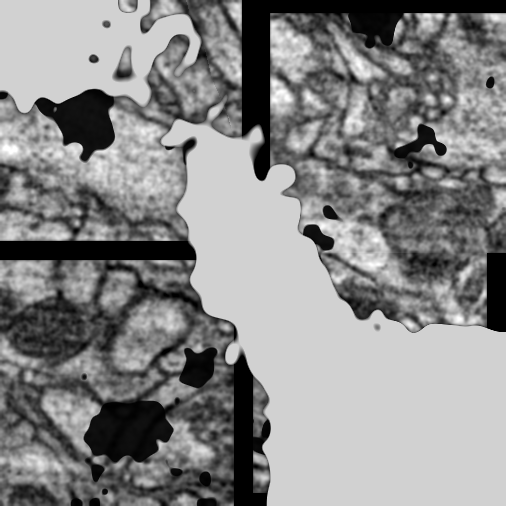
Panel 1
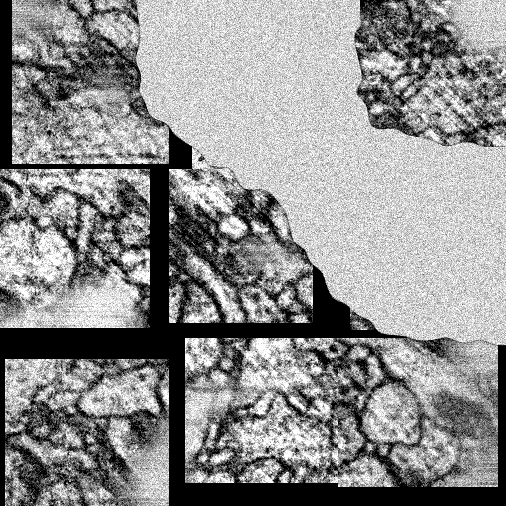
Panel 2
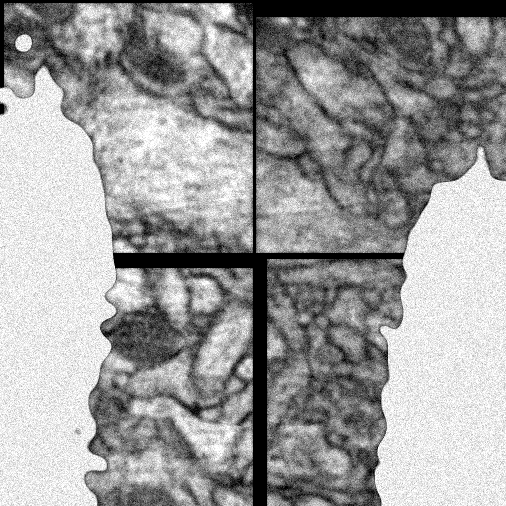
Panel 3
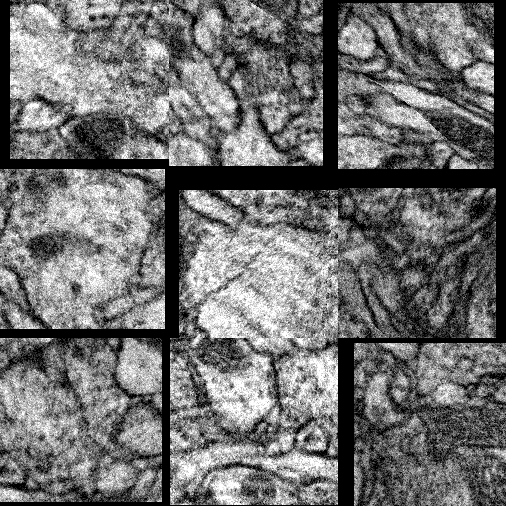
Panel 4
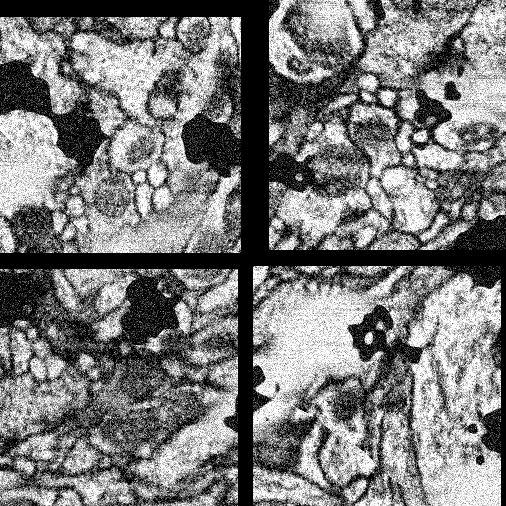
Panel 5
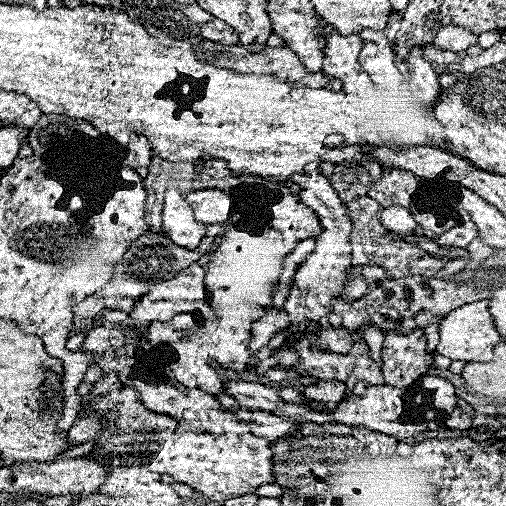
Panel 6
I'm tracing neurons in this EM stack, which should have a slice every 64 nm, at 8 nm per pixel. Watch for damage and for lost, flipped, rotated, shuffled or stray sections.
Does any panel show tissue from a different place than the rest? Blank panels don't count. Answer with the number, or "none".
5

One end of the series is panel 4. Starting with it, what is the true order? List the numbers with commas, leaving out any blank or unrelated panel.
4, 2, 6, 3, 1

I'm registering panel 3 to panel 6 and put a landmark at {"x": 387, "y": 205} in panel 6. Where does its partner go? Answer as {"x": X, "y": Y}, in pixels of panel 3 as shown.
{"x": 338, "y": 323}

